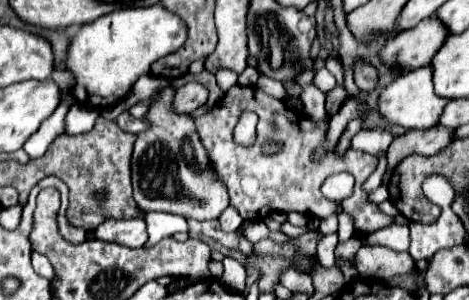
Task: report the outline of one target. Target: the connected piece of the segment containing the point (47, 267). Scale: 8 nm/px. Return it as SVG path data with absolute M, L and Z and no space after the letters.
M32 253L32 267L34 267L34 271L38 273L38 275L42 275L42 277L46 277L46 279L52 279L52 265L50 265L50 261L46 259L46 257L42 257L40 253Z

